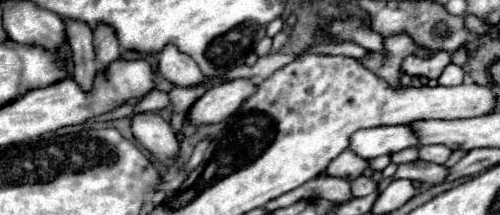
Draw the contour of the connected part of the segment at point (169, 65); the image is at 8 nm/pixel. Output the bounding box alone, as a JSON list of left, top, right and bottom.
[159,45,205,87]

